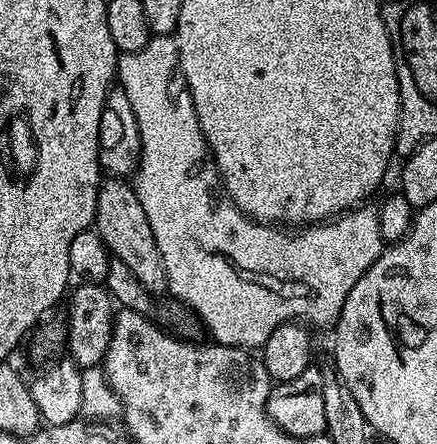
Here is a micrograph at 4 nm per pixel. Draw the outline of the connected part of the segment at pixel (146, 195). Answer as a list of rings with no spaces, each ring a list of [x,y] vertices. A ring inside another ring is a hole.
[[[154,38],[144,50],[121,53],[118,57],[118,71],[116,73],[117,83],[124,90],[124,94],[128,94],[128,102],[132,102],[132,110],[136,114],[136,126],[140,130],[140,138],[142,139],[142,155],[138,158],[136,175],[132,180],[134,192],[140,198],[140,206],[144,206],[144,214],[148,214],[148,226],[152,226],[152,234],[156,237],[156,247],[159,248],[160,258],[164,262],[169,295],[174,295],[178,302],[189,308],[202,321],[203,329],[209,335],[210,332],[214,335],[211,337],[217,343],[226,344],[229,348],[261,349],[268,334],[272,334],[272,330],[276,330],[276,326],[297,321],[299,318],[305,318],[311,325],[337,325],[340,310],[344,306],[348,294],[352,294],[352,286],[356,286],[356,282],[360,282],[360,278],[364,278],[367,270],[382,257],[384,241],[381,236],[377,211],[374,208],[366,208],[367,206],[358,206],[337,218],[331,218],[325,222],[315,222],[309,226],[299,227],[297,230],[287,230],[285,227],[272,224],[260,224],[257,220],[251,220],[250,217],[245,216],[224,191],[224,185],[218,175],[218,168],[214,165],[214,158],[210,155],[210,148],[206,145],[206,139],[200,130],[200,122],[190,97],[190,91],[185,88],[179,72],[177,39]]]

